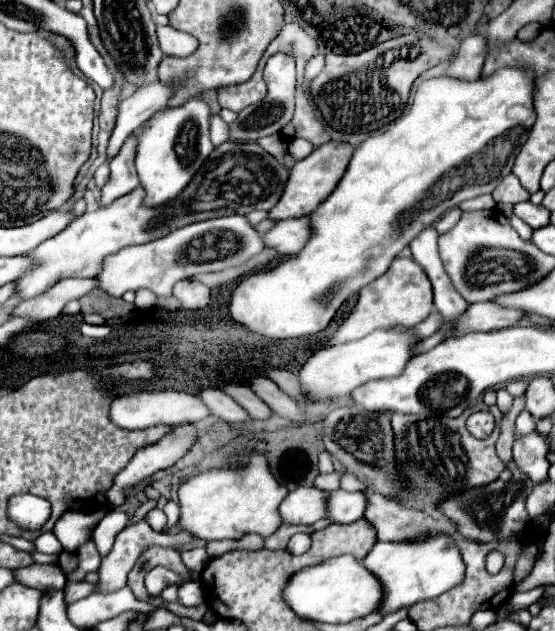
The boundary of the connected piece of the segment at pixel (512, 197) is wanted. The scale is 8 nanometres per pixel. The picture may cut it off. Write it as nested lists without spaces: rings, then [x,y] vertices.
[[[509,174],[491,194],[495,198],[495,202],[509,202],[509,204],[517,204],[517,202],[525,202],[529,200],[529,192],[525,188],[521,188],[517,176]]]

